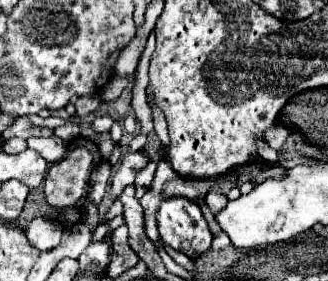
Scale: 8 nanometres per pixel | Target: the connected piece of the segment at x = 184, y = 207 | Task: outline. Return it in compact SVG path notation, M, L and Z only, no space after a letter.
M168 199L158 209L160 237L176 251L198 259L212 247L212 233L198 205L188 199Z

